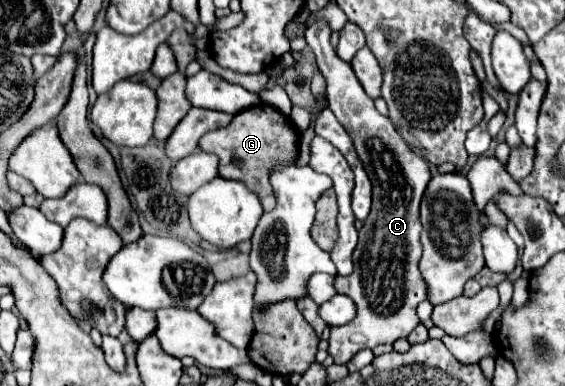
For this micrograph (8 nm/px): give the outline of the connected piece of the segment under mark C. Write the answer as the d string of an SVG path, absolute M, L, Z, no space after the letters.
M316 19L306 29L306 41L316 55L318 69L326 77L328 107L354 139L358 157L374 187L372 211L360 229L360 241L354 251L354 271L348 277L336 279L338 293L352 297L358 307L354 321L341 327L330 327L328 353L332 355L334 363L346 365L358 351L408 337L418 325L416 307L426 299L428 291L426 281L418 271L418 261L422 257L422 225L418 205L432 175L424 157L400 137L388 117L376 111L374 101L364 93L350 63L340 61L330 45L330 33L330 25L324 19Z

